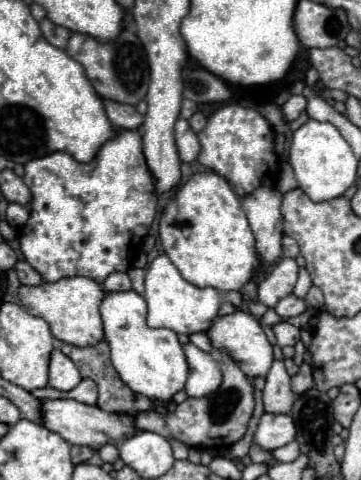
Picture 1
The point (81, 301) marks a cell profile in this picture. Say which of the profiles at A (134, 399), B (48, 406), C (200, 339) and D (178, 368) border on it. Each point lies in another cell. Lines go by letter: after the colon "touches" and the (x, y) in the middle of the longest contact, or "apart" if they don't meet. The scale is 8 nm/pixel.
A: touches (78, 346)
B: apart
C: apart
D: touches (101, 317)

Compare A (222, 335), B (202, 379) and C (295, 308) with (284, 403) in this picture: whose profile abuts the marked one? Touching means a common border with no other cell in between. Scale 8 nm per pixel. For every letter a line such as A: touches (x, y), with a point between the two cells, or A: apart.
A: touches (270, 368)
B: apart
C: apart

